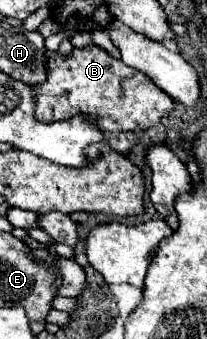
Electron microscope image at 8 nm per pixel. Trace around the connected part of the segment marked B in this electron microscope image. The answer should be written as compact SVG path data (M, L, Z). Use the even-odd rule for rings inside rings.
M99 46L75 48L67 58L59 58L49 52L47 82L35 88L35 118L41 122L69 120L77 114L91 114L97 118L103 132L143 132L161 122L161 118L173 112L175 102L169 94L157 88L143 72L129 68L121 60L111 58Z

